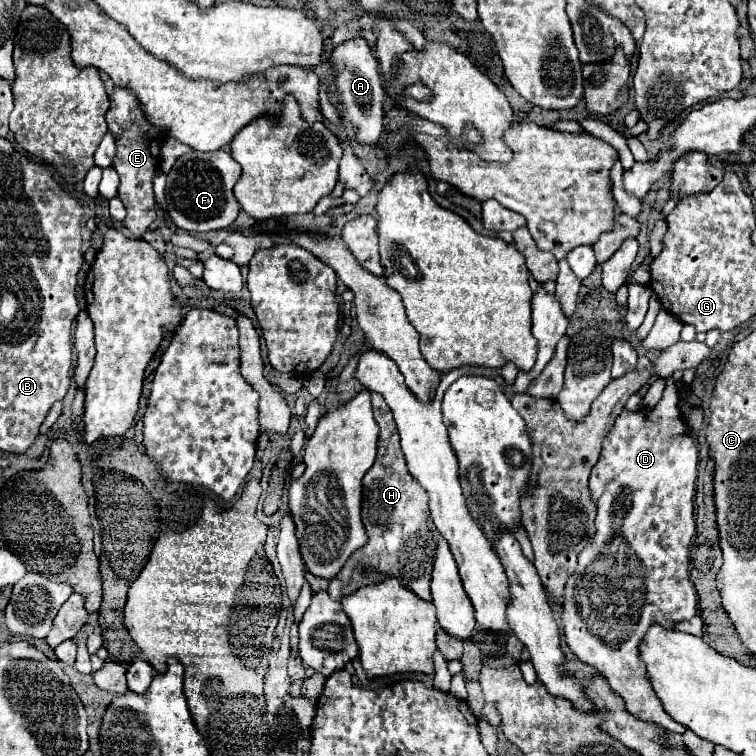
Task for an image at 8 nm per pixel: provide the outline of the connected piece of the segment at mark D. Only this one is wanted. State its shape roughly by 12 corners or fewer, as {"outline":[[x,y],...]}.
{"outline":[[670,376],[589,479],[565,641],[633,717],[685,727],[639,641],[697,611],[697,445]]}

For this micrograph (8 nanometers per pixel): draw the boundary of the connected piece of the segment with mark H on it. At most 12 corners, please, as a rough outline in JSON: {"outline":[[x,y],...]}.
{"outline":[[379,393],[377,463],[363,479],[369,541],[329,597],[395,577],[431,601],[435,535]]}

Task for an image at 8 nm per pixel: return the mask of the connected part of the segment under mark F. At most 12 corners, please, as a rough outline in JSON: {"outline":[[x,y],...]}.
{"outline":[[223,149],[179,157],[165,189],[171,221],[229,227],[239,163]]}

